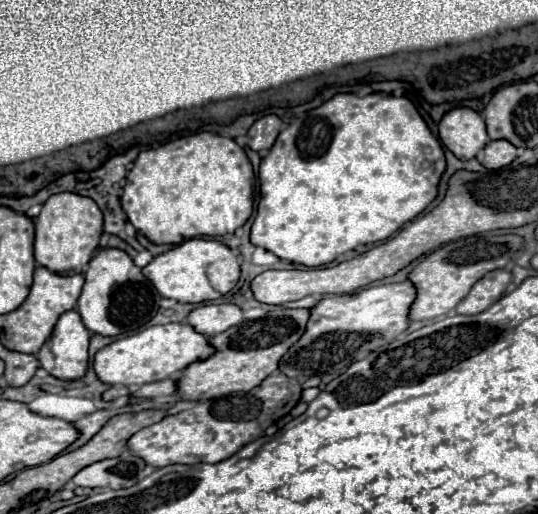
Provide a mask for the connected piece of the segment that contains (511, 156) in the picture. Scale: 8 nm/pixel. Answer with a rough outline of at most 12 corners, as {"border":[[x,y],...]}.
{"border":[[493,140],[477,154],[487,170],[509,166],[517,148],[505,140]]}

